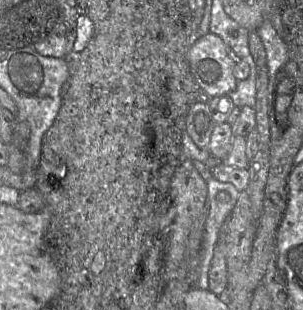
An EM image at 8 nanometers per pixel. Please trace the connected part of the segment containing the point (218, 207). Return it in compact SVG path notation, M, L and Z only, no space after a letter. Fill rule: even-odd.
M192 160L207 184L207 219L201 250L200 276L196 287L208 290L208 273L221 227L233 210L240 192L231 184L216 180L211 170L197 160Z

